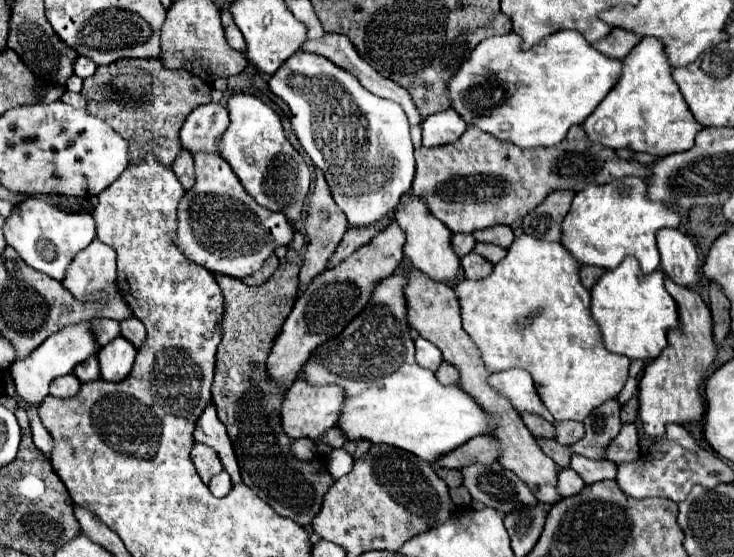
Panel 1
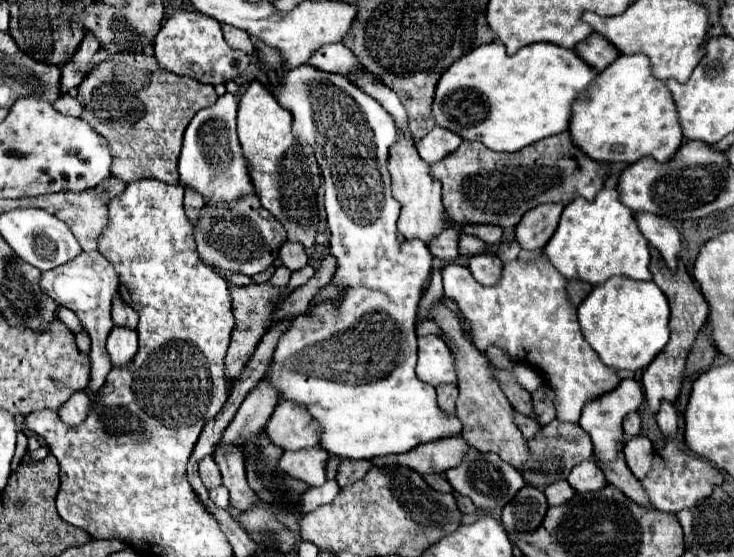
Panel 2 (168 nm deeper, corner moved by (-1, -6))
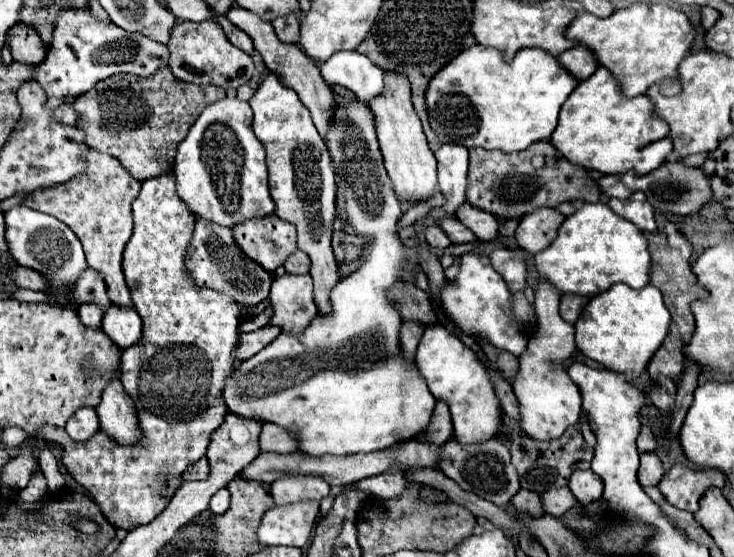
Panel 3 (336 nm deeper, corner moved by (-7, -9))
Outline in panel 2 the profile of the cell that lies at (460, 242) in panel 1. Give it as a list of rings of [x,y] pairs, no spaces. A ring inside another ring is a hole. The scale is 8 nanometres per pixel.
[[[445,226],[445,230],[441,230],[441,234],[433,238],[433,242],[429,242],[429,252],[441,260],[453,262],[459,256],[457,236],[459,236],[459,230],[455,226]]]

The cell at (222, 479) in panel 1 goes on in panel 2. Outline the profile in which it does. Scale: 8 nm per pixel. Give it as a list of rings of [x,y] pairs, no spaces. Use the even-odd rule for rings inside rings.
[[[217,486],[217,488],[209,490],[209,496],[219,508],[229,508],[229,494],[227,494],[225,486]]]

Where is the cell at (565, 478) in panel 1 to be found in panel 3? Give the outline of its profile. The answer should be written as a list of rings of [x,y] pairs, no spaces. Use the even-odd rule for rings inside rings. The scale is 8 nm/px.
[[[559,487],[559,489],[549,489],[547,493],[541,495],[545,513],[553,517],[563,517],[571,507],[577,505],[577,499],[573,497],[569,487]]]

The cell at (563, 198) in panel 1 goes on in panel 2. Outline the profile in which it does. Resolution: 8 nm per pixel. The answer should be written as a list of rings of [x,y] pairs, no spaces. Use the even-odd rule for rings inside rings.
[[[545,204],[529,210],[529,214],[515,226],[515,240],[519,246],[525,250],[541,250],[553,236],[561,212],[563,204]]]

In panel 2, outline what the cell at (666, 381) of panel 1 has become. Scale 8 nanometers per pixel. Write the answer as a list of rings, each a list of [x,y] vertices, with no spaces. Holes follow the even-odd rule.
[[[651,246],[651,274],[653,274],[653,282],[663,290],[663,294],[669,300],[669,308],[671,308],[671,338],[665,344],[665,350],[661,350],[661,354],[657,354],[657,358],[647,366],[647,370],[643,372],[643,390],[645,390],[645,402],[649,404],[651,412],[659,410],[661,400],[669,400],[675,402],[679,390],[681,390],[681,382],[683,382],[683,370],[685,370],[685,360],[687,354],[691,350],[691,344],[697,338],[697,332],[703,328],[707,314],[709,314],[709,306],[703,298],[703,294],[699,292],[699,288],[695,286],[695,282],[691,280],[691,276],[687,274],[685,266],[679,262],[677,270],[669,270],[665,260],[661,258],[661,254]]]

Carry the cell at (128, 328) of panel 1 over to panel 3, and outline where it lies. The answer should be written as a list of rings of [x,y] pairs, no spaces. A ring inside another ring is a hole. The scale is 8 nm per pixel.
[[[91,149],[91,153],[87,153],[87,161],[91,161],[87,177],[77,177],[77,181],[67,181],[67,185],[57,185],[55,189],[43,189],[43,193],[31,193],[31,197],[27,197],[23,205],[31,209],[39,207],[41,213],[53,215],[67,227],[71,227],[85,249],[89,267],[103,273],[111,303],[131,309],[135,305],[131,299],[131,291],[123,279],[121,253],[133,233],[131,203],[139,195],[141,183],[135,181],[111,155]]]

